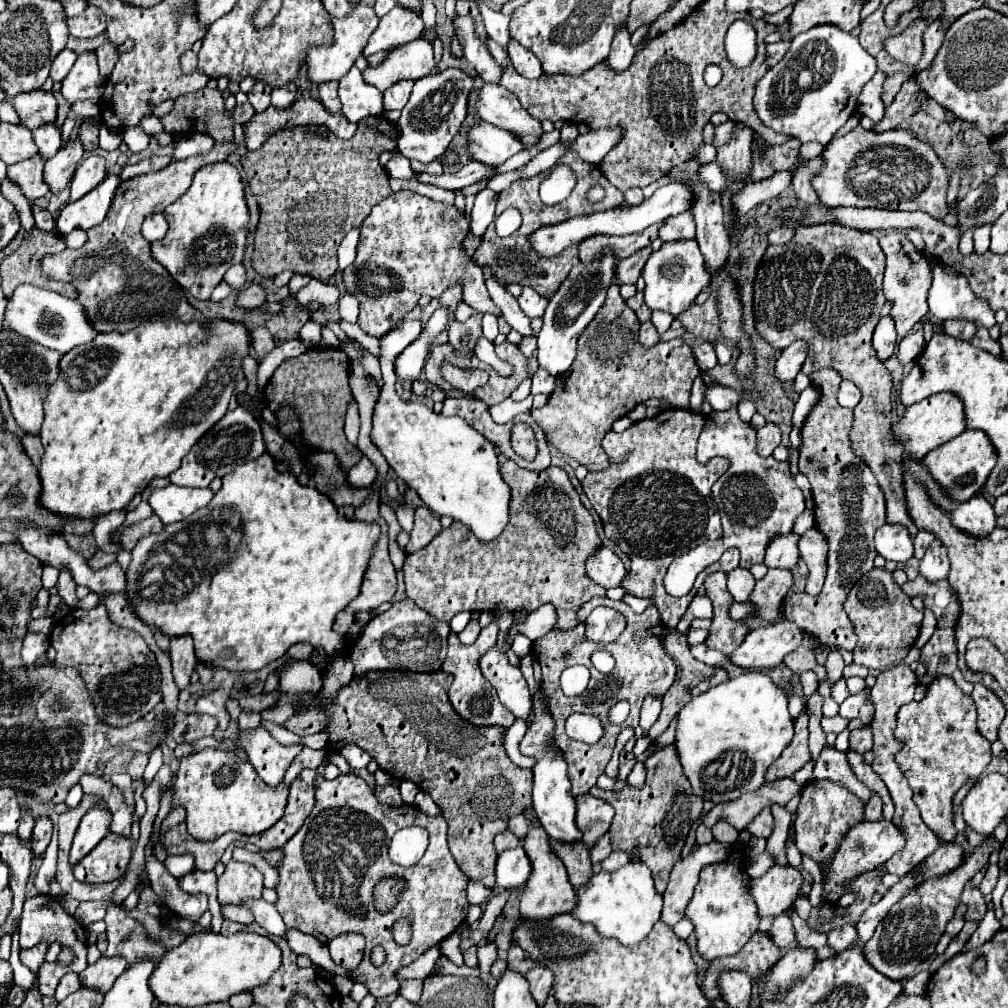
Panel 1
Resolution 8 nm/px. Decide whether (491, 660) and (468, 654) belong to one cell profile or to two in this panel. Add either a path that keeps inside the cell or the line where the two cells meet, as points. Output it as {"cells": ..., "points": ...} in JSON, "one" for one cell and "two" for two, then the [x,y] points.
{"cells":"two","points":[[497,644],[488,649],[479,658],[479,668],[486,681],[495,689],[502,705],[505,705],[514,714],[514,717],[517,718]]}

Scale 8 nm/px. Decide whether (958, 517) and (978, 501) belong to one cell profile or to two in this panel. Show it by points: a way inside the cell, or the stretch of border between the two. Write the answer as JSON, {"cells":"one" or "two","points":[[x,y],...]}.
{"cells":"one","points":[[968,511]]}

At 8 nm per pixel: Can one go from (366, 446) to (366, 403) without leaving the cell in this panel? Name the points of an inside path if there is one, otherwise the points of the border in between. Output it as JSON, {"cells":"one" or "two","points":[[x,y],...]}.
{"cells":"one","points":[[366,425]]}

